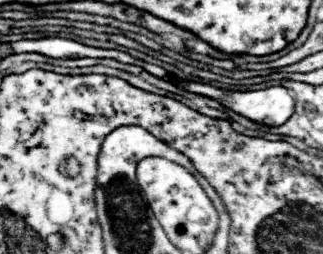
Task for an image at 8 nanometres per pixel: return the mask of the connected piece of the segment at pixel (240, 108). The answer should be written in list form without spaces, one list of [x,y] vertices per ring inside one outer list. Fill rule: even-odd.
[[[186,81],[186,83],[182,83],[182,87],[186,91],[212,97],[212,99],[220,101],[224,107],[228,107],[256,123],[264,123],[268,127],[286,123],[290,119],[290,115],[294,113],[292,93],[282,85],[274,85],[274,87],[260,89],[260,91],[224,91],[224,89],[206,85],[206,83]]]

